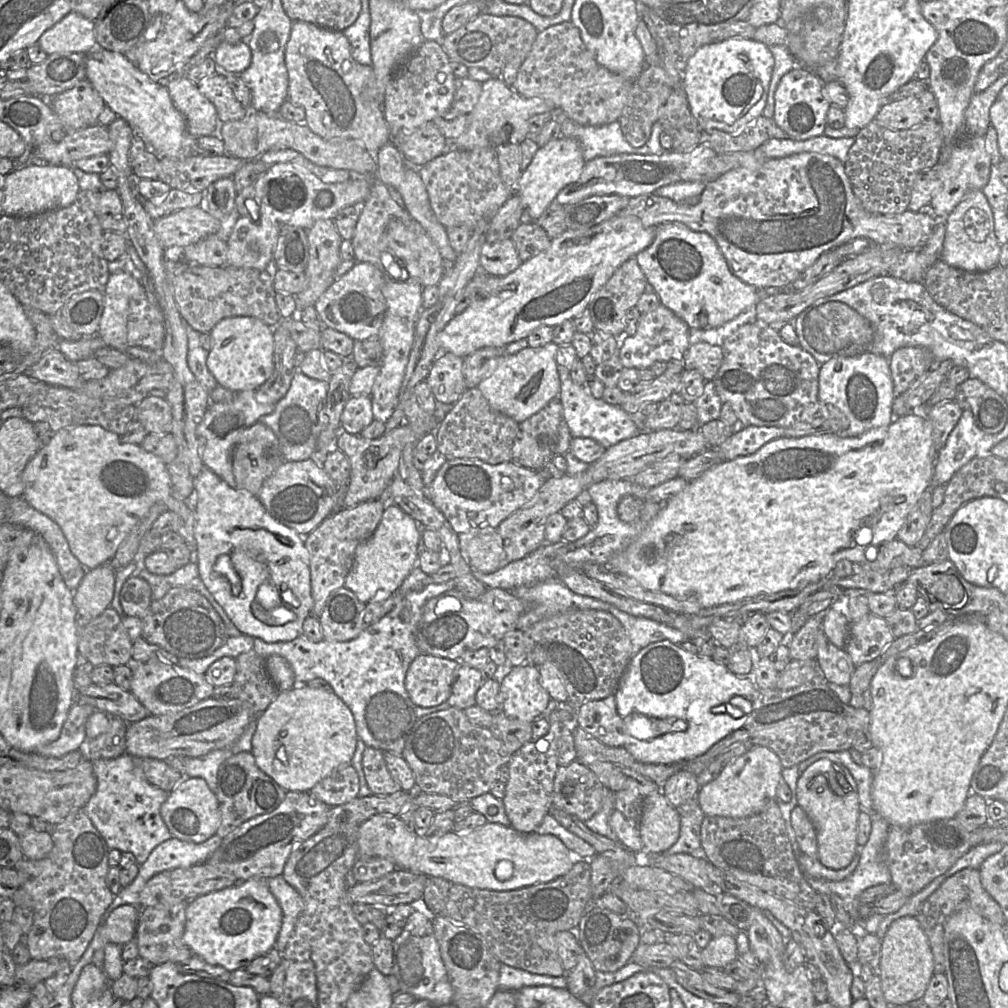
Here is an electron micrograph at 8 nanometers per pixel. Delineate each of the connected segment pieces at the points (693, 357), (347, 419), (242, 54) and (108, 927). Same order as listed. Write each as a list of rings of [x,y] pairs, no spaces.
[[[707,342],[694,343],[684,355],[685,369],[697,370],[705,381],[713,380],[723,362],[723,350],[719,345]]]
[[[352,396],[341,415],[341,429],[360,435],[374,420],[373,406],[369,396]]]
[[[245,40],[237,43],[221,41],[213,51],[213,58],[221,71],[241,74],[252,61],[252,53]]]
[[[122,905],[112,911],[102,924],[101,940],[107,944],[125,945],[135,937],[139,911],[131,905]]]

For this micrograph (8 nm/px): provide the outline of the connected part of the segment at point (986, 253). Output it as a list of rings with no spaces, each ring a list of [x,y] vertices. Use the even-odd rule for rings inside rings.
[[[982,190],[967,192],[958,205],[944,219],[944,222],[946,233],[941,252],[942,261],[967,272],[984,272],[998,265],[1001,244],[995,237],[992,210]]]

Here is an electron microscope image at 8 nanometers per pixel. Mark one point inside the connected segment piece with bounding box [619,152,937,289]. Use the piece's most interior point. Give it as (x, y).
(770, 224)

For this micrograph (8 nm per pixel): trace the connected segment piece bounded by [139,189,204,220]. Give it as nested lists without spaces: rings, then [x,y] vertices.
[[[171,189],[163,198],[158,200],[139,198],[147,214],[155,220],[181,209],[200,206],[204,194],[202,192],[187,193]]]

